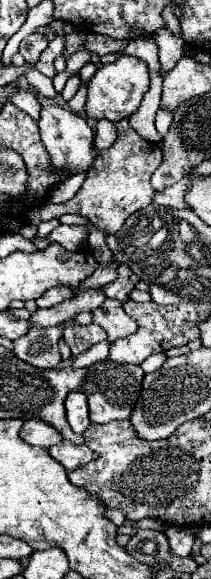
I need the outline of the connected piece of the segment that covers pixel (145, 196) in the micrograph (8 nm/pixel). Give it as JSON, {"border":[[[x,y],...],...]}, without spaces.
{"border":[[[129,118],[119,120],[115,126],[117,126],[117,140],[113,142],[111,148],[103,150],[95,158],[95,164],[87,172],[87,178],[81,190],[65,204],[47,201],[33,208],[27,216],[29,224],[38,226],[42,221],[58,218],[63,214],[79,214],[87,218],[93,226],[97,226],[105,236],[109,236],[109,234],[115,234],[133,212],[153,202],[155,190],[151,186],[151,174],[161,164],[161,148],[153,142],[143,140],[129,126]]]}

